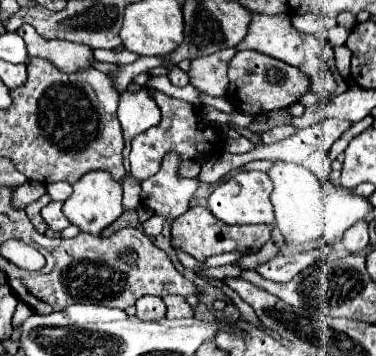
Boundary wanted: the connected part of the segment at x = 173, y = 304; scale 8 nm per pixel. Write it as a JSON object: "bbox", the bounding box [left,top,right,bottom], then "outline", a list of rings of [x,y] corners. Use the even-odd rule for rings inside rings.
{"bbox":[163,295,193,319],"outline":[[[169,295],[163,299],[167,305],[167,319],[177,319],[177,317],[191,317],[193,311],[187,305],[187,301],[183,297],[177,295]]]}

